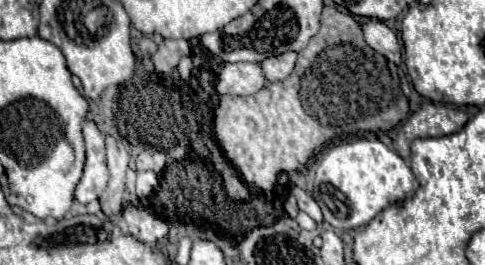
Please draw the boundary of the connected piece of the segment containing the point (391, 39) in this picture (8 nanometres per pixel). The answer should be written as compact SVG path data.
M369 20L363 24L365 42L379 54L387 56L389 62L401 62L401 46L395 32L381 20Z

